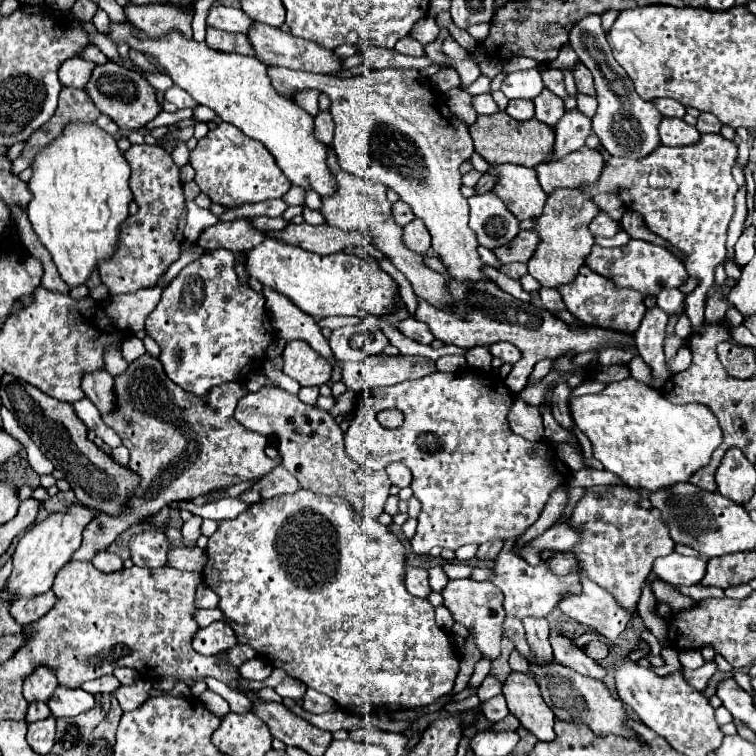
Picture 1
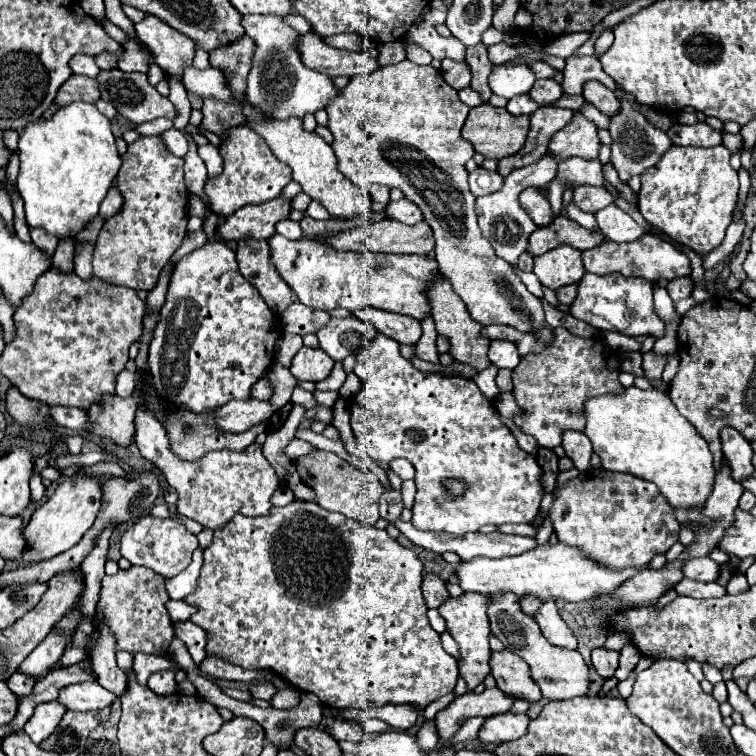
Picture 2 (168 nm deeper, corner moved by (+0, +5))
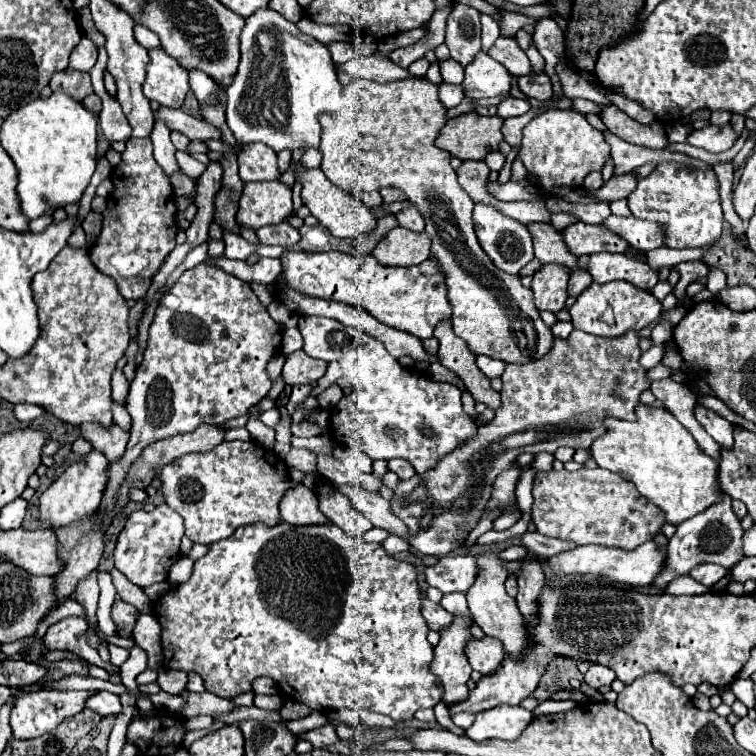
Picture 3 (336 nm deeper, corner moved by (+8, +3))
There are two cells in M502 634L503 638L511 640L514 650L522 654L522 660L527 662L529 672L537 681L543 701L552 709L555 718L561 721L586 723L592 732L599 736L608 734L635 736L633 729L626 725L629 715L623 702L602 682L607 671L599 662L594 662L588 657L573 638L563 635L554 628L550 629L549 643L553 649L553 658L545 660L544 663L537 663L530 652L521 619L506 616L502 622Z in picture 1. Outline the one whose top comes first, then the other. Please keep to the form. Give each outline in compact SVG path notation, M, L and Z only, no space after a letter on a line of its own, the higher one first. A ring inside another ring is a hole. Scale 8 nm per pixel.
M505 617L502 622L503 638L511 640L514 650L522 654L522 660L527 662L529 672L533 674L542 694L543 701L552 709L555 718L561 721L582 722L590 726L592 732L599 736L608 734L618 736L635 736L633 729L626 725L629 715L623 706L621 699L611 692L602 680L582 675L575 669L565 667L555 661L554 658L537 663L530 652L526 633L521 619Z
M554 628L549 631L549 643L553 649L554 660L561 665L599 680L607 673L599 662L594 662L584 653L583 648L580 648L573 638L563 635Z

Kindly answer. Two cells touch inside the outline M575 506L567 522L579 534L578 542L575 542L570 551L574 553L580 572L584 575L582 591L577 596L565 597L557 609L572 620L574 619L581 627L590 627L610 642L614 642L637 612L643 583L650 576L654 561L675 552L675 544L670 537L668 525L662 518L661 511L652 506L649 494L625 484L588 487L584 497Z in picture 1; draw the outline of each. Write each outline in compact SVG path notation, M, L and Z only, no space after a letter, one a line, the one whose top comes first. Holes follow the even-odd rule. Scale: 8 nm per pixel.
M625 484L588 487L584 497L575 506L567 522L579 534L578 542L575 542L570 551L578 561L581 574L604 587L624 608L636 613L643 583L650 576L654 561L675 552L674 541L670 537L668 525L662 518L661 511L652 506L649 494Z
M585 576L582 577L580 594L565 597L557 609L574 619L581 627L592 628L610 642L618 639L634 616L633 612L619 604L604 587Z

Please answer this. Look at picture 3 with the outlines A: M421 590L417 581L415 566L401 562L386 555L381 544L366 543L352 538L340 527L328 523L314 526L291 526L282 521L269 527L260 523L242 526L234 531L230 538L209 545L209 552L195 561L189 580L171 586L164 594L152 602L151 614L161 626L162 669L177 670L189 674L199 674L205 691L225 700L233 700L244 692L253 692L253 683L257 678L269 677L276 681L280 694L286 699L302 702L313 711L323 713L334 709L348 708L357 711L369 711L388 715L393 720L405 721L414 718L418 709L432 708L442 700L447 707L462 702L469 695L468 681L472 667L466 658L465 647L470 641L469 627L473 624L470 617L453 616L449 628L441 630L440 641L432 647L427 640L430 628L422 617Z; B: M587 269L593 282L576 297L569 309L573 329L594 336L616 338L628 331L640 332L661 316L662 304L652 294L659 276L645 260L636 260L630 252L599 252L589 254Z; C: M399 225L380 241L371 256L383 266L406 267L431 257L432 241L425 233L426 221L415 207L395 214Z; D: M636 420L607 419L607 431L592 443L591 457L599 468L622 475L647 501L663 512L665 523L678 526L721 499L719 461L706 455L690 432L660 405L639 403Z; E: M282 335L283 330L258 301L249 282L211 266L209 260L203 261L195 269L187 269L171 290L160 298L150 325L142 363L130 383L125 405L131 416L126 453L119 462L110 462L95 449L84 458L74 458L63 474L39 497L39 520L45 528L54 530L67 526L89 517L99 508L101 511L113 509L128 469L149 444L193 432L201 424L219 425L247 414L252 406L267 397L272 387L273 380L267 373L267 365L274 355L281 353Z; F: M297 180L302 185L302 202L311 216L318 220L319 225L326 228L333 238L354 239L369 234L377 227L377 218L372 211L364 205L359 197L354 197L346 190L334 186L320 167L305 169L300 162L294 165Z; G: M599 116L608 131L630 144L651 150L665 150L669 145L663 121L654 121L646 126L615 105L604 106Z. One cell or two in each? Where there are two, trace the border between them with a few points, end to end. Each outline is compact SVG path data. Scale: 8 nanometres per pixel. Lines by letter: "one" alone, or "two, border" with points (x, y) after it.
A: two, border (435, 647), (429, 664), (429, 670), (442, 691), (441, 699)
B: two, border (593, 281), (605, 283), (614, 279), (624, 279), (651, 291)
C: two, border (399, 226), (413, 231), (424, 232)
D: one
E: two, border (111, 462), (106, 469), (107, 478), (100, 507)
F: one
G: one

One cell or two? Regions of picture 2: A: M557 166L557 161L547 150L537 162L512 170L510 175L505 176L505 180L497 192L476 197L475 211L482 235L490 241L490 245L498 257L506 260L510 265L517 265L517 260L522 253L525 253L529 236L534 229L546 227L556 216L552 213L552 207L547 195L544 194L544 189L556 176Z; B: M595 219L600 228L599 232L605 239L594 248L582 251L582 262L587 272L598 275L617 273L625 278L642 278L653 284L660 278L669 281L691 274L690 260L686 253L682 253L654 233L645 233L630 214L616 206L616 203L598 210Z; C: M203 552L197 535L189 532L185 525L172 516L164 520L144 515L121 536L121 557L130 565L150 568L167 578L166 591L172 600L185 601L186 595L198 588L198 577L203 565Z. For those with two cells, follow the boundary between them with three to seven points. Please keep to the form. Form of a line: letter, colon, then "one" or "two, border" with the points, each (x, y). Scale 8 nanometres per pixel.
A: two, border (543, 190), (532, 184), (525, 187), (517, 197), (519, 205), (537, 226)
B: two, border (644, 232), (630, 241), (619, 242), (605, 239)
C: two, border (198, 544), (192, 552), (192, 559), (189, 563), (178, 573), (167, 579)

